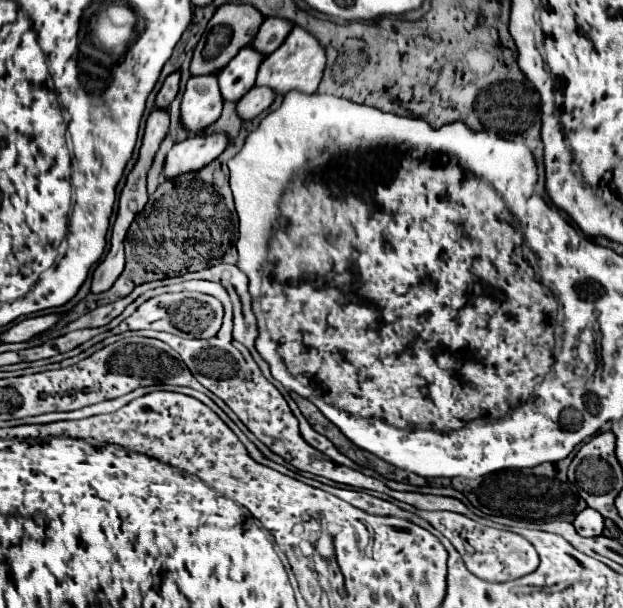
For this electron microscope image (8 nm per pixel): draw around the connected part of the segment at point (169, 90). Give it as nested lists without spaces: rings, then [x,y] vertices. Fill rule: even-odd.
[[[172,72],[166,80],[164,80],[164,84],[162,84],[162,88],[160,88],[160,92],[158,92],[158,96],[156,96],[156,106],[158,108],[168,108],[170,106],[170,102],[176,98],[176,94],[178,94],[178,84],[180,84],[180,72]]]

